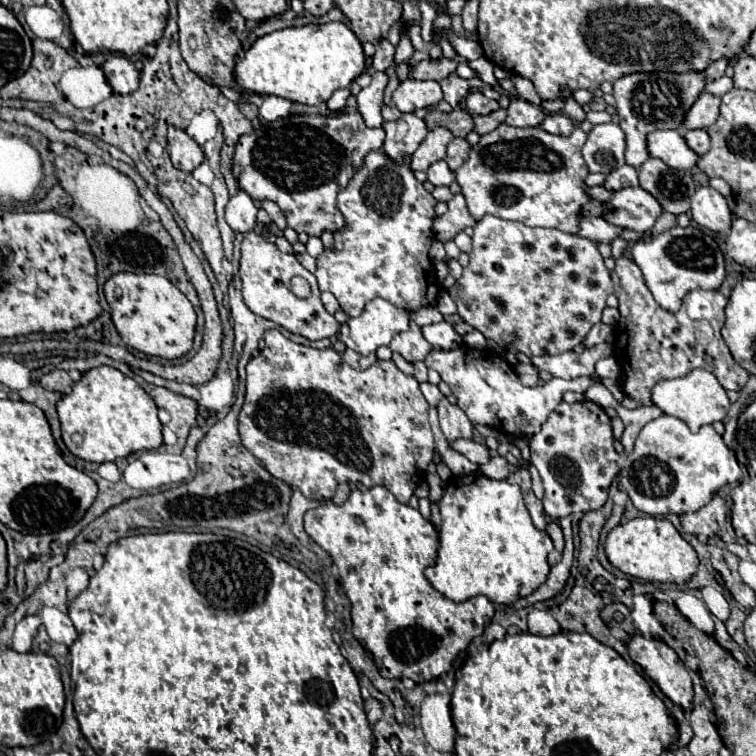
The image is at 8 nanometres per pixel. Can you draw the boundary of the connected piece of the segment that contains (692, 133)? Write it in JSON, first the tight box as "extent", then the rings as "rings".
{"extent":[682,130,710,156],"rings":[[[684,130],[682,136],[686,138],[688,146],[692,150],[696,150],[700,156],[710,150],[710,136],[706,130]]]}

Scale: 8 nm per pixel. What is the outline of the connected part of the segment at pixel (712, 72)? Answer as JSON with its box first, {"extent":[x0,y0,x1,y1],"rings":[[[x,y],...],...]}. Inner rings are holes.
{"extent":[704,58,728,82],"rings":[[[720,58],[720,60],[712,62],[712,66],[708,66],[708,68],[704,70],[704,74],[706,74],[706,78],[712,82],[712,80],[716,80],[716,78],[724,76],[726,66],[728,66],[728,58]]]}

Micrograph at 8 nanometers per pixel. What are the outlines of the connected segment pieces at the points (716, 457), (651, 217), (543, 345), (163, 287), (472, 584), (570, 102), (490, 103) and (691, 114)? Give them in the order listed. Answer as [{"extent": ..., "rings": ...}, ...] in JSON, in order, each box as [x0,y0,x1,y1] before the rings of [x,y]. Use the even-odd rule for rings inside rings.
[{"extent":[620,416,742,516],"rings":[[[660,416],[648,422],[640,430],[636,446],[626,456],[624,468],[620,470],[622,488],[628,492],[634,506],[650,516],[696,512],[712,500],[718,488],[736,484],[741,478],[742,470],[734,452],[712,426],[702,426],[694,434],[684,420],[674,416]]]},{"extent":[604,186,662,232],"rings":[[[640,186],[618,190],[604,204],[604,218],[608,222],[638,232],[650,230],[662,212],[660,202]]]},{"extent":[450,216,614,356],"rings":[[[484,216],[476,222],[470,264],[464,268],[462,278],[450,288],[450,296],[464,322],[480,330],[486,338],[492,338],[504,350],[528,356],[558,356],[578,346],[592,326],[602,320],[606,298],[612,292],[614,282],[592,240],[556,228],[530,228],[522,222],[510,222],[496,216]]]},{"extent":[104,272,196,360],"rings":[[[120,272],[106,282],[104,294],[112,306],[112,322],[130,348],[164,360],[182,358],[192,348],[196,334],[194,306],[166,276]]]},{"extent":[426,472,552,604],"rings":[[[476,472],[476,474],[468,474],[468,476],[454,476],[446,482],[446,490],[444,490],[444,496],[440,498],[440,516],[442,516],[442,522],[438,526],[438,556],[436,556],[436,562],[432,566],[426,568],[426,578],[428,582],[440,592],[444,594],[448,600],[460,604],[460,602],[466,602],[478,594],[486,596],[490,602],[496,602],[496,604],[512,604],[516,602],[518,598],[524,598],[532,592],[538,590],[538,586],[542,586],[548,578],[548,572],[550,572],[550,564],[548,564],[548,550],[552,550],[552,540],[550,536],[546,534],[546,530],[538,530],[532,520],[530,520],[530,514],[528,514],[528,508],[524,506],[524,500],[522,500],[522,494],[520,494],[520,486],[516,484],[510,484],[506,480],[492,480],[488,476],[484,476],[482,472]]]},{"extent":[564,98,586,122],"rings":[[[568,98],[566,100],[566,106],[564,106],[564,112],[572,118],[572,120],[576,120],[576,122],[582,122],[584,118],[586,118],[586,114],[584,114],[584,108],[574,100],[574,98]]]},{"extent":[466,92,500,114],"rings":[[[472,92],[466,98],[466,106],[468,106],[470,114],[490,114],[490,112],[494,112],[494,110],[500,108],[496,100],[486,98],[482,92]]]},{"extent":[684,94,720,128],"rings":[[[700,94],[700,98],[694,102],[692,110],[688,110],[688,122],[684,122],[686,128],[708,128],[712,122],[716,122],[720,114],[720,96],[714,94]]]}]

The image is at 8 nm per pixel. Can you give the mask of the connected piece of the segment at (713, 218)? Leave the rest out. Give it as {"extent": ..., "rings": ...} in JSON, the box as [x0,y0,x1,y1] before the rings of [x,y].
{"extent":[692,186,732,232],"rings":[[[700,186],[692,196],[692,218],[712,232],[726,232],[732,224],[726,198],[710,186]]]}

